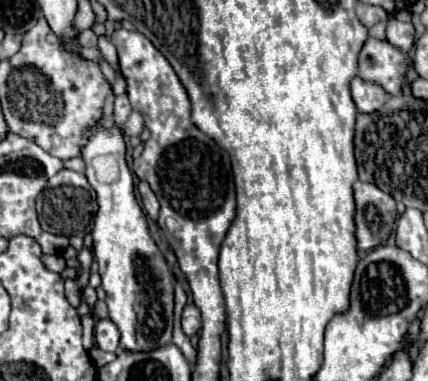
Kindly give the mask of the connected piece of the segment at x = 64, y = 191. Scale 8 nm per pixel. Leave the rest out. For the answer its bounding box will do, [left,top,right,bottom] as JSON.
[38,169,98,237]

